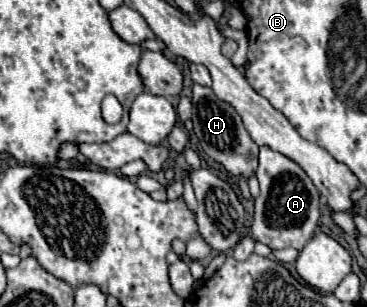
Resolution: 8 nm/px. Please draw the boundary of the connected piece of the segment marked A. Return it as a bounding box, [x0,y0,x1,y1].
[251,146,321,250]

